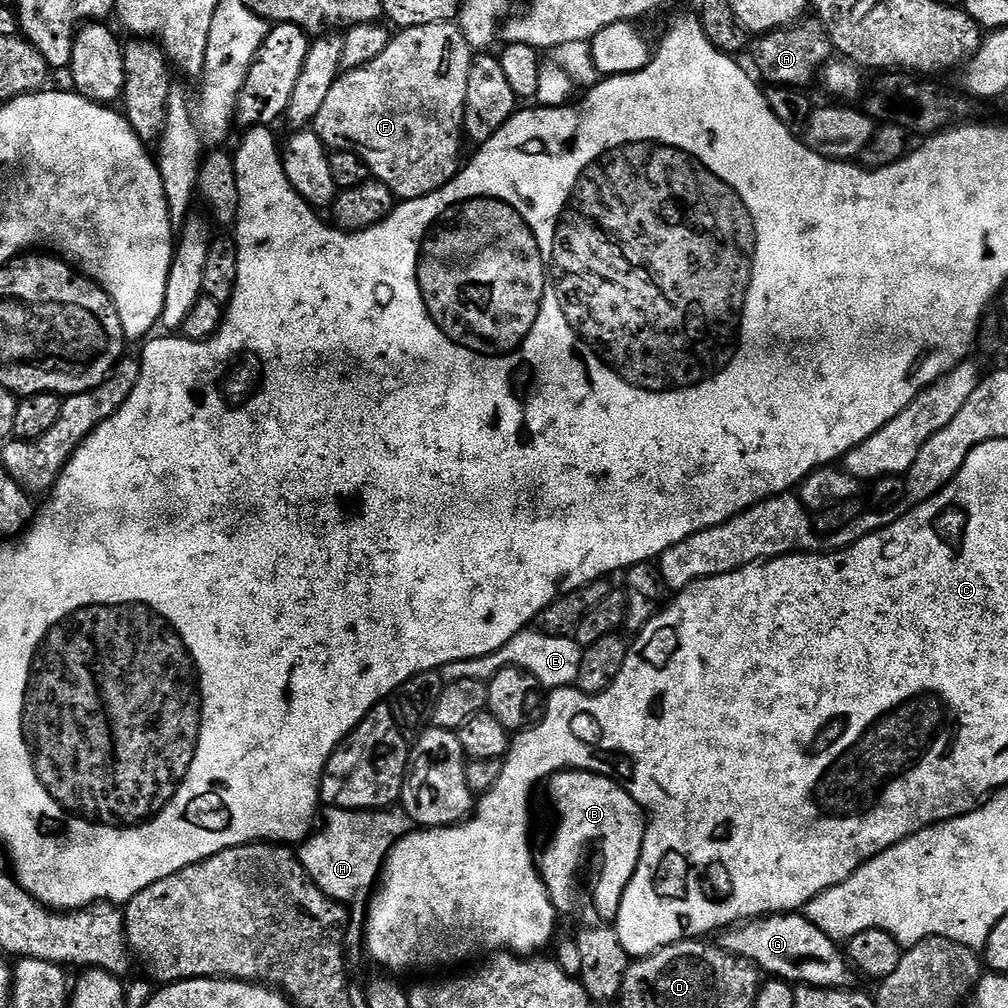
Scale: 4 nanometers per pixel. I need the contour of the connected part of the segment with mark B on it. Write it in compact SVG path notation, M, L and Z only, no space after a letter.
M565 770L556 773L547 781L548 796L552 799L552 808L556 811L556 833L552 836L552 841L544 848L544 853L539 853L538 867L540 877L548 891L548 897L557 913L564 914L576 904L576 879L580 876L580 867L584 864L584 855L588 852L588 847L595 840L601 840L600 844L600 877L596 880L596 885L592 888L592 904L596 907L596 912L601 916L601 921L612 922L619 917L620 908L626 903L628 887L638 870L638 862L642 858L642 846L648 833L648 821L643 808L634 802L624 787L611 780L609 776L599 776L593 772L582 772L579 770Z

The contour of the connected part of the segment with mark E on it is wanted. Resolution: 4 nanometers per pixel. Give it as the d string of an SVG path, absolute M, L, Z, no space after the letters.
M535 630L519 632L506 646L499 648L494 654L486 654L482 658L473 660L459 660L453 664L447 664L442 670L442 675L447 683L453 684L462 678L474 678L487 681L498 674L503 668L521 668L531 674L541 689L573 687L578 678L578 666L582 666L582 654L584 649L580 647L572 636L551 636Z

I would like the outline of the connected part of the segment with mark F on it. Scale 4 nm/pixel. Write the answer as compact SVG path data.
M456 22L414 26L413 28L405 28L397 31L389 39L386 50L382 50L382 54L378 54L378 58L374 58L374 62L370 62L361 68L353 68L345 71L336 79L334 86L330 86L330 95L327 96L325 104L322 105L322 110L318 110L318 118L314 121L316 137L326 146L347 146L351 151L358 153L366 162L369 173L375 179L382 181L396 195L397 201L422 198L426 194L438 191L442 185L450 183L462 167L460 147L466 144L464 108L466 106L466 82L468 81L470 49L467 44L458 42L460 39L460 26Z

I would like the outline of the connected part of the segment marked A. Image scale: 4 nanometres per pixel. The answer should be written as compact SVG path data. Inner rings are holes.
M804 18L789 27L757 35L751 41L751 52L752 60L760 71L761 81L801 90L807 89L807 84L815 76L817 79L821 75L822 69L834 56L830 34L825 30L824 23L815 18Z

